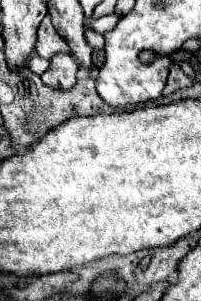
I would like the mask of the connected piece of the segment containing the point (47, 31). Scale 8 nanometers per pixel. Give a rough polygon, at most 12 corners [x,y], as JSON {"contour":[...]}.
{"contour":[[46,16],[38,30],[36,52],[50,60],[72,54]]}

